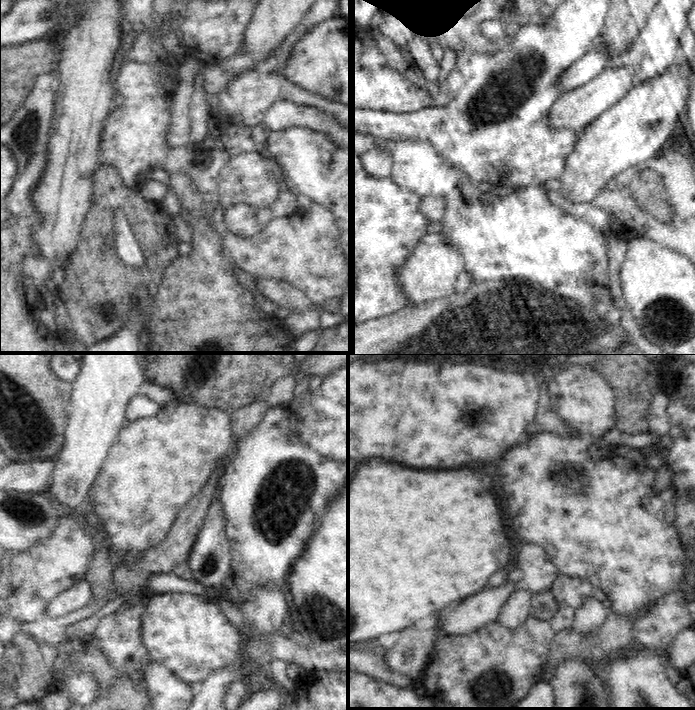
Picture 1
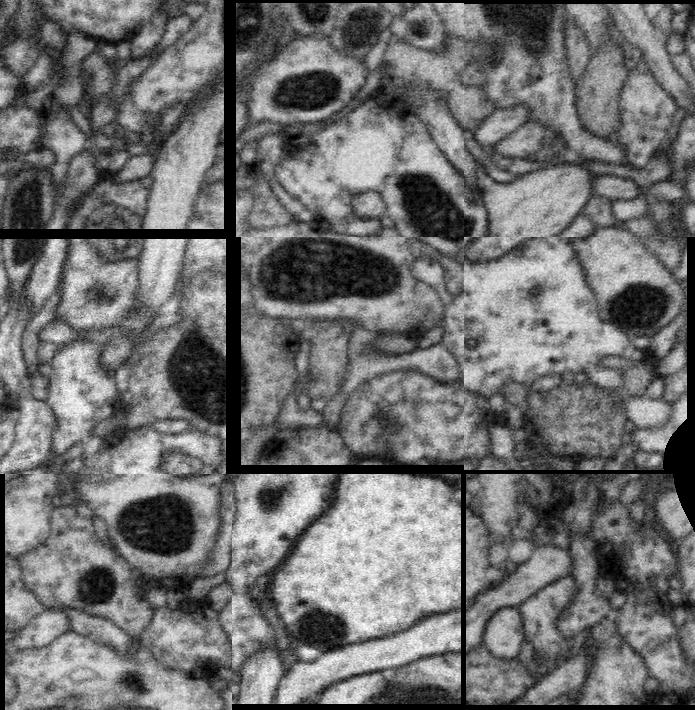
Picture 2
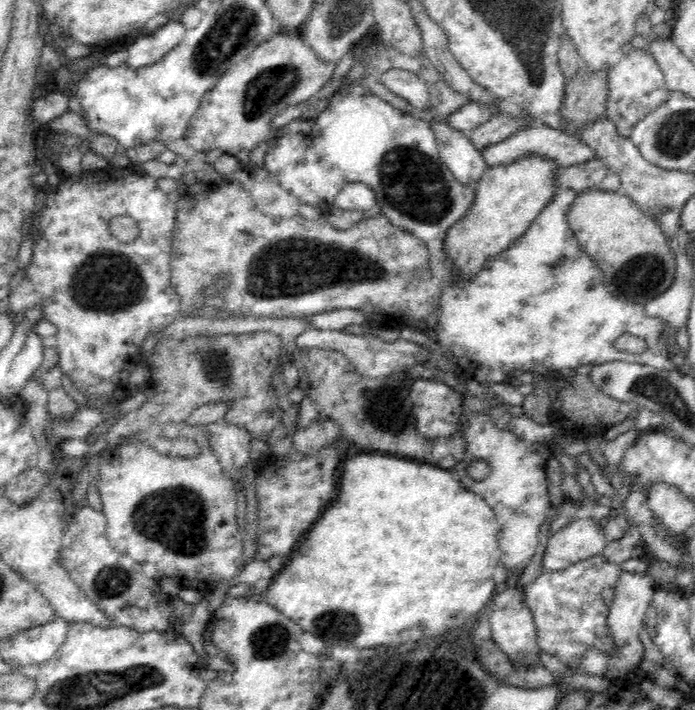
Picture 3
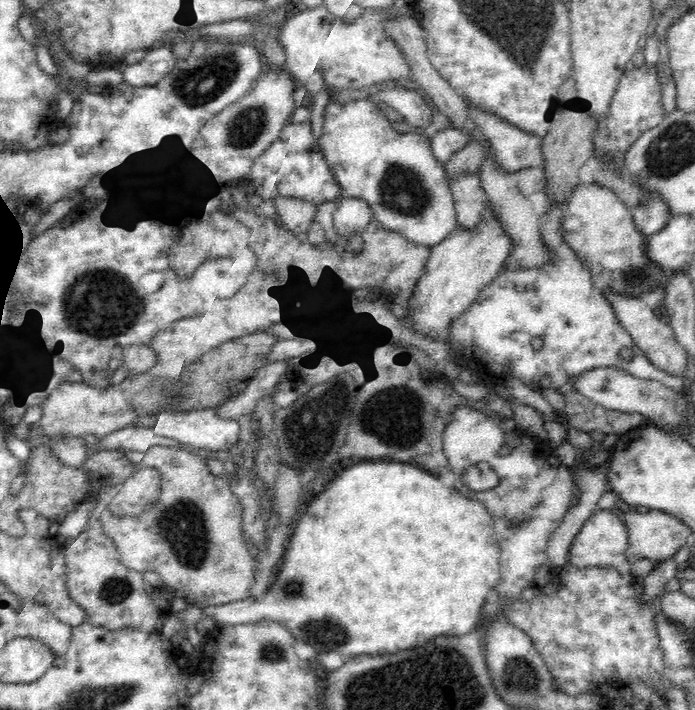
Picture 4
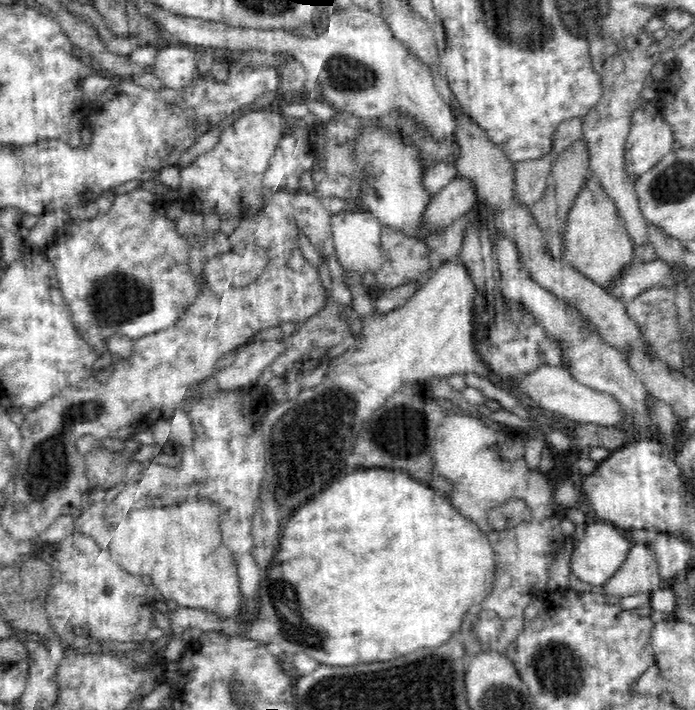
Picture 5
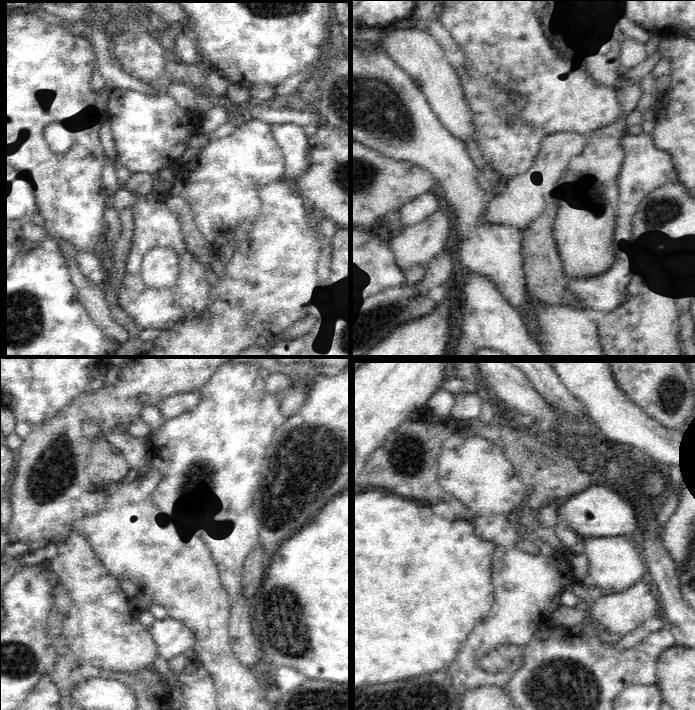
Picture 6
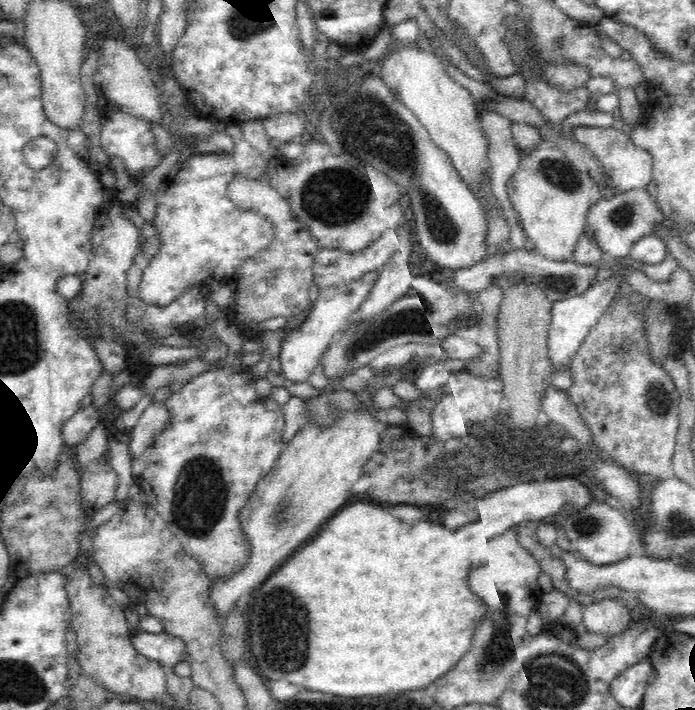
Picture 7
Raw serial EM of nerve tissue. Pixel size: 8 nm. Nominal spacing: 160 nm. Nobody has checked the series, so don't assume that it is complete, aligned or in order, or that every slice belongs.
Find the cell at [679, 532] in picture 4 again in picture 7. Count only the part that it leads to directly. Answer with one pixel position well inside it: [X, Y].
[608, 618]

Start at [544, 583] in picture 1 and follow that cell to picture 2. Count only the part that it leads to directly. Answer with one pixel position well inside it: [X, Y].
[540, 615]

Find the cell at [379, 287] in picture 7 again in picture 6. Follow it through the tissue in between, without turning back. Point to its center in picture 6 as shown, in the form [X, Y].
[417, 245]

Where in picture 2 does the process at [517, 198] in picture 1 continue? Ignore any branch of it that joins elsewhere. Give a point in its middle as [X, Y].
[532, 316]

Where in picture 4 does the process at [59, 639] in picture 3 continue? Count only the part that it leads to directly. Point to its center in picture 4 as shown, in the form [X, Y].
[21, 660]

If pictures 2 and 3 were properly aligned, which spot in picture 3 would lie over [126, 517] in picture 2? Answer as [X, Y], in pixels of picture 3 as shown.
[132, 509]

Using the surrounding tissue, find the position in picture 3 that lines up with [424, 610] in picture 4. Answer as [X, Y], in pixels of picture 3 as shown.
[425, 605]

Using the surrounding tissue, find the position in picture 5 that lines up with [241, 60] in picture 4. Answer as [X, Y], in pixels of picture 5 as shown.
[260, 61]

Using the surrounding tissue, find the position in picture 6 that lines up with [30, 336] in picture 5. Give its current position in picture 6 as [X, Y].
[40, 330]

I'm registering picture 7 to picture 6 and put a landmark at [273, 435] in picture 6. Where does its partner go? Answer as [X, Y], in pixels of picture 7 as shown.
[271, 446]

